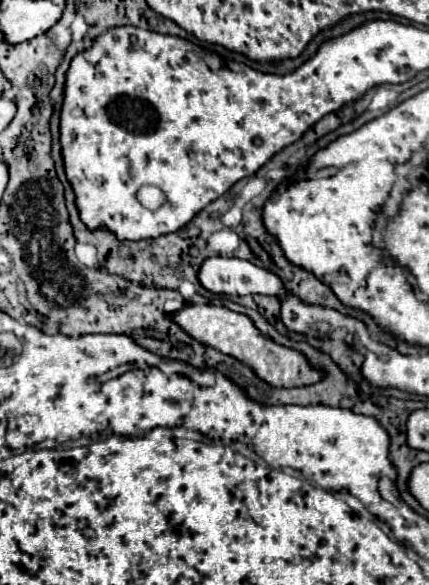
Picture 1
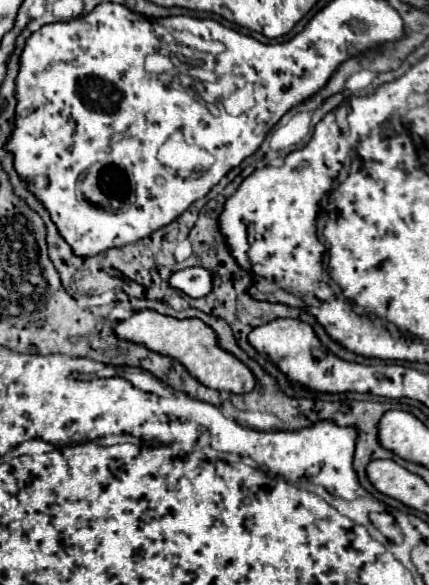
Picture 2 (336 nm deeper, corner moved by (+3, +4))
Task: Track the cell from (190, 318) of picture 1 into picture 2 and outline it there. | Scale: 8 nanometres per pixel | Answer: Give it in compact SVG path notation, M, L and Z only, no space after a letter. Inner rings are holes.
M142 310L142 312L132 314L128 320L118 322L112 330L120 340L136 342L140 346L148 346L148 350L152 352L164 354L168 358L176 358L200 384L212 390L230 392L230 394L246 394L256 386L254 374L232 354L220 350L216 344L214 330L198 318L178 320L178 318L162 316L154 310Z

